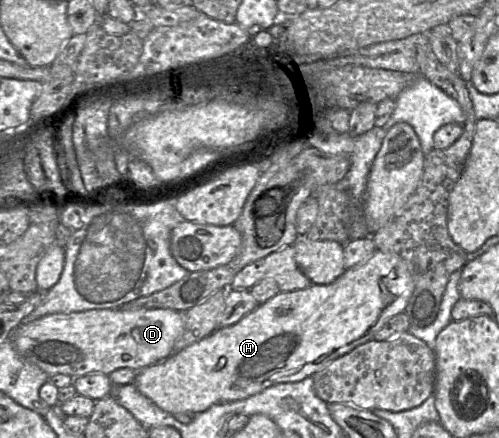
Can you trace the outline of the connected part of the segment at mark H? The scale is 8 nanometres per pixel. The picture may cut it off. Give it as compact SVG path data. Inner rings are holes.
M377 250L366 262L347 269L333 283L327 285L311 284L305 289L291 292L279 292L263 304L259 304L252 312L245 315L234 325L216 329L209 336L187 346L181 351L172 353L162 362L157 362L156 364L138 371L133 383L141 394L149 398L162 410L174 415L183 412L197 414L207 410L213 404L242 400L275 384L301 381L307 377L311 377L316 372L325 368L330 362L350 352L355 347L372 340L374 334L382 328L390 318L405 311L408 301L414 291L414 287L414 279L406 261L397 254L383 253Z

